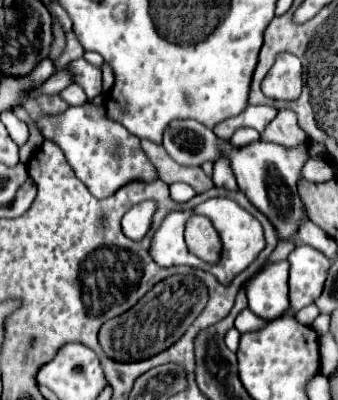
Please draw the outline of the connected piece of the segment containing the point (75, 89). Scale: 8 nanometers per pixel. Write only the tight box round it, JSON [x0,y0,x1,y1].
[58,84,88,106]

